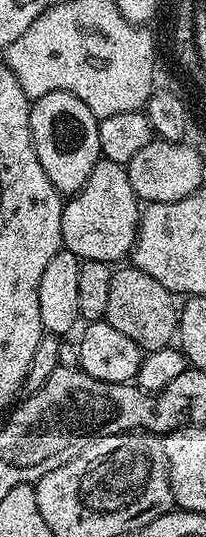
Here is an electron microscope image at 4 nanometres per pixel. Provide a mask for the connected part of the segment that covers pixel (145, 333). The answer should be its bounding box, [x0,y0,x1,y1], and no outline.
[104,264,178,352]

